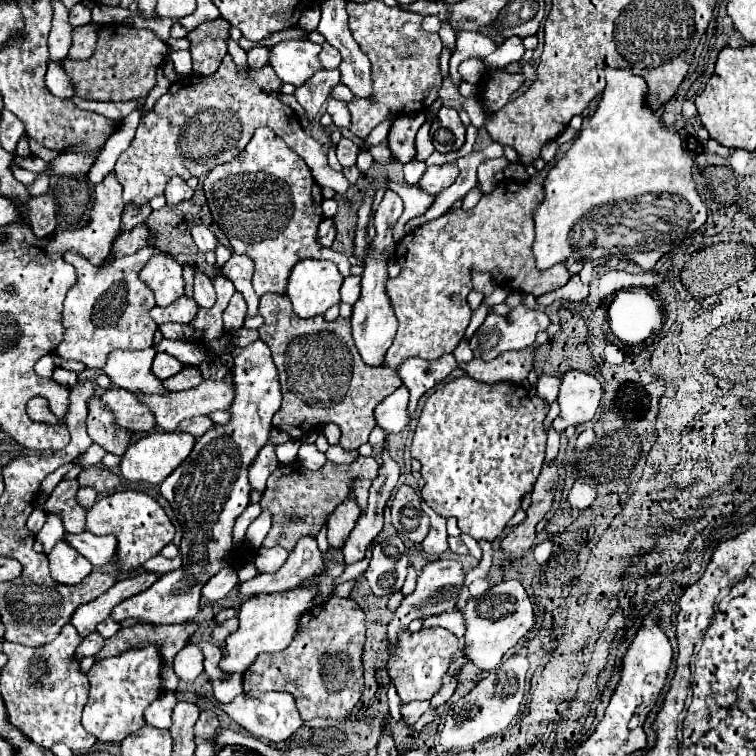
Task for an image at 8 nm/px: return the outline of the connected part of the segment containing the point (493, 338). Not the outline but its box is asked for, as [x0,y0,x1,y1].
[470,306,550,360]

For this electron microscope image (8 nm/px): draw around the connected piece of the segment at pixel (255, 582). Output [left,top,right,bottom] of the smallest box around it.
[238,538,326,598]

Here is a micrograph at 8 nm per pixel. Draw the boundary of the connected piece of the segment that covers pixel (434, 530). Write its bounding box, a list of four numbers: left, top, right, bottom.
[420,500,448,556]

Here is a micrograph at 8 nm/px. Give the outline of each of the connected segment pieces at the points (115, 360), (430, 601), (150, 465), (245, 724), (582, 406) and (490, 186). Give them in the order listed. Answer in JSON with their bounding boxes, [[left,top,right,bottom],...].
[[102,348,164,394],[388,560,468,642],[120,432,194,484],[224,692,302,742],[552,370,602,432],[478,157,509,194]]

